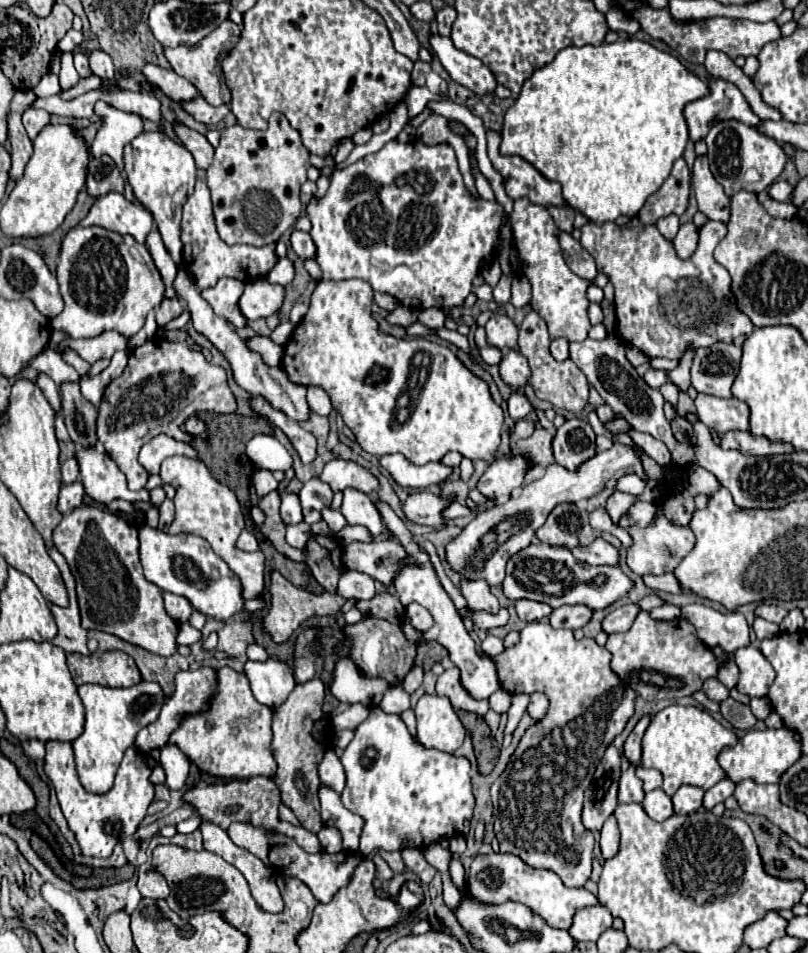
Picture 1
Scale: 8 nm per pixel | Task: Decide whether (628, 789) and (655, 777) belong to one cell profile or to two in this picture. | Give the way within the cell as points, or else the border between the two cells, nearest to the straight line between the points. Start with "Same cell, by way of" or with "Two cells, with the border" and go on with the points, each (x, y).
Two cells, with the border (636, 767), (637, 778), (641, 780), (643, 790), (646, 793)

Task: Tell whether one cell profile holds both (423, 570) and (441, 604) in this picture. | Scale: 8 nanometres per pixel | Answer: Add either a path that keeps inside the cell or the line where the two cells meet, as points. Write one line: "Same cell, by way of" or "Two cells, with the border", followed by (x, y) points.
Same cell, by way of (431, 587)

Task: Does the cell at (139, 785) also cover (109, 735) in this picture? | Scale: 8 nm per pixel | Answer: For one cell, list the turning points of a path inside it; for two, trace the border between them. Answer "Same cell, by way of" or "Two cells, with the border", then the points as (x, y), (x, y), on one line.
Two cells, with the border (72, 743), (79, 780), (83, 788), (93, 792), (93, 794), (104, 794), (113, 787), (125, 750), (134, 747)

